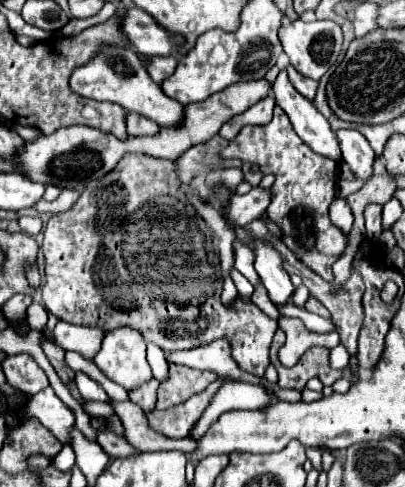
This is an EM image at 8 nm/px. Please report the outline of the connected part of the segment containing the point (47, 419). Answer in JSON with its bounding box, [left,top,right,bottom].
[22,386,76,444]

